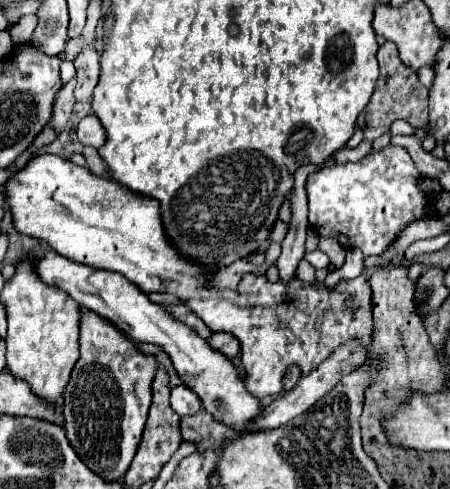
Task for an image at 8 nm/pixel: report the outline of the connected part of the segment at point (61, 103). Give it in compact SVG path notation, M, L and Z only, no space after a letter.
M75 78L67 86L63 86L63 90L59 92L59 96L55 100L51 122L49 122L49 126L55 132L63 132L65 126L67 126L67 122L69 122L69 118L71 118L71 110L73 110L73 104L75 104L73 88L75 88Z

